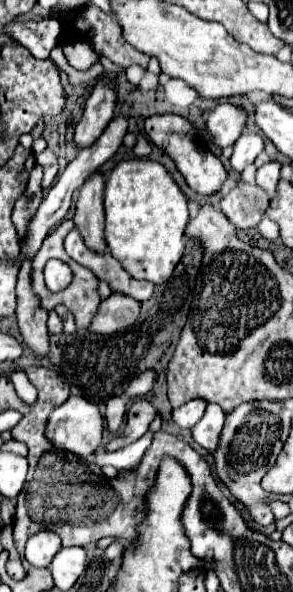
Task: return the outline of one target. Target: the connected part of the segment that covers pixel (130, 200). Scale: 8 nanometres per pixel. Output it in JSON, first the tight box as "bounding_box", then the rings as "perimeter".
{"bounding_box":[104,159,188,285],"perimeter":[[[150,159],[120,161],[104,189],[108,251],[134,279],[160,285],[170,279],[184,253],[188,203],[164,165]]]}

